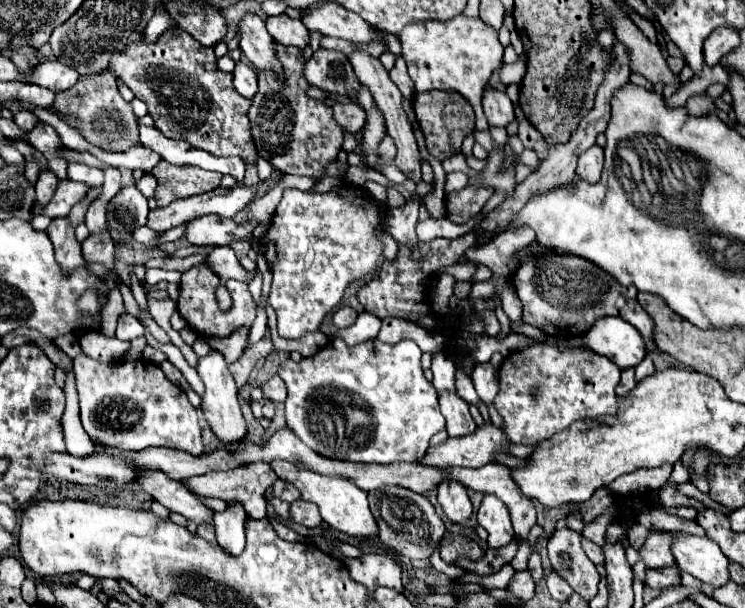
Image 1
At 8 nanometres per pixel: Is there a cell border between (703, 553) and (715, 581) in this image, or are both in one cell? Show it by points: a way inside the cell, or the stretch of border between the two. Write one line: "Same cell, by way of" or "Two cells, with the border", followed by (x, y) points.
Same cell, by way of (711, 567)

